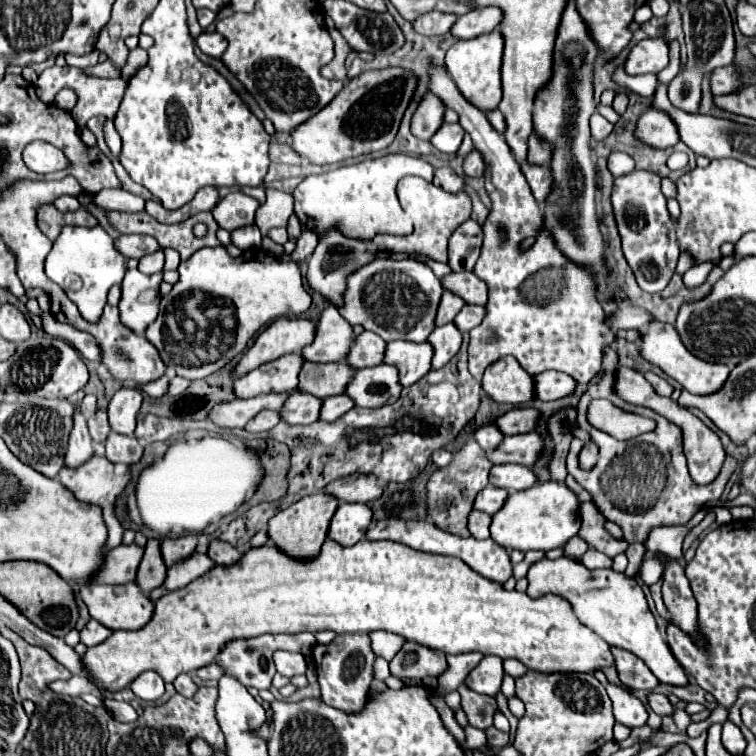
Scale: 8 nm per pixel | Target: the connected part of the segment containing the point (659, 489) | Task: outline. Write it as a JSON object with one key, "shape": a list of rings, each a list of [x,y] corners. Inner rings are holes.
{"shape":[[[607,347],[603,355],[603,379],[595,385],[589,387],[583,397],[579,399],[579,413],[577,413],[577,423],[583,429],[589,429],[591,441],[599,447],[599,463],[591,471],[581,471],[577,467],[577,455],[583,449],[583,443],[579,439],[571,441],[569,455],[567,455],[567,473],[575,477],[575,481],[591,491],[593,503],[599,507],[599,511],[613,523],[617,523],[623,529],[623,537],[629,543],[641,543],[653,527],[659,525],[683,525],[687,523],[705,501],[717,501],[719,495],[723,493],[723,487],[729,479],[729,475],[735,471],[737,461],[733,457],[725,459],[725,465],[719,473],[719,479],[711,485],[697,485],[691,481],[687,463],[685,463],[685,453],[683,453],[683,433],[681,429],[667,421],[665,417],[659,417],[655,411],[645,409],[645,407],[635,407],[625,403],[613,393],[613,381],[615,381],[615,371],[617,371],[617,353],[613,347]],[[593,399],[609,399],[613,405],[621,407],[623,411],[637,413],[637,415],[647,415],[657,421],[657,427],[651,433],[645,433],[633,441],[615,441],[603,431],[593,431],[593,425],[587,421],[587,407]]]}

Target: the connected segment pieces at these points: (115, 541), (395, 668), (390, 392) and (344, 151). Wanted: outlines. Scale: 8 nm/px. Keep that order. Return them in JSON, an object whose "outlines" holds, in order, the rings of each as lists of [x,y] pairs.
{"outlines":[[[[95,455],[93,459],[89,459],[89,463],[85,463],[85,467],[79,467],[75,471],[63,467],[63,471],[59,473],[61,477],[61,483],[79,499],[79,501],[87,501],[87,503],[93,503],[93,505],[99,505],[103,509],[103,519],[105,519],[105,525],[107,525],[107,541],[105,541],[105,547],[107,549],[113,549],[117,545],[121,545],[123,541],[123,527],[121,523],[117,521],[117,517],[113,515],[113,503],[117,499],[117,495],[123,491],[123,487],[129,483],[129,475],[115,475],[113,471],[113,465],[111,461],[107,461],[103,455]]],[[[405,641],[391,661],[391,673],[399,679],[425,679],[441,677],[447,669],[445,653],[433,651],[415,641]]],[[[377,365],[355,371],[345,395],[353,399],[357,407],[383,407],[399,399],[399,391],[395,367]]],[[[399,67],[367,71],[349,79],[349,83],[345,83],[345,87],[327,107],[323,107],[323,111],[307,119],[307,123],[301,123],[291,133],[291,149],[315,165],[333,165],[389,147],[415,91],[415,83],[417,79]]]]}

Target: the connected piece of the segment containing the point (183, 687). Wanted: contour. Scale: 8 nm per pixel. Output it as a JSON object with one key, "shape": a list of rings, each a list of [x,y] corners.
{"shape":[[[179,675],[175,681],[173,681],[175,689],[181,693],[181,695],[195,695],[197,691],[197,685],[191,681],[189,675]]]}

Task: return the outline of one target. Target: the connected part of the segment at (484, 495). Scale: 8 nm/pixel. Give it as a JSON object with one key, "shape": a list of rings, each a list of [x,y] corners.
{"shape":[[[487,485],[487,487],[485,487],[485,489],[481,489],[481,491],[479,491],[479,495],[475,497],[473,509],[493,515],[495,511],[499,511],[499,507],[503,507],[505,497],[507,497],[507,491],[505,491],[505,489],[499,489],[499,487]]]}

